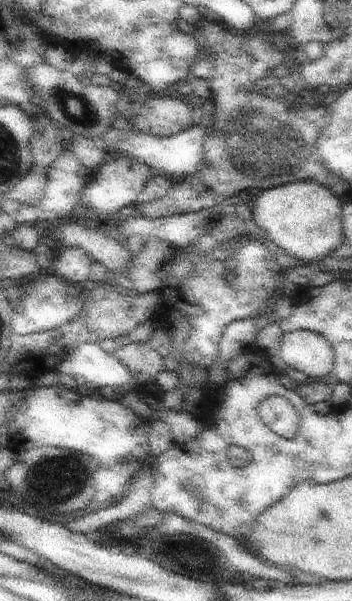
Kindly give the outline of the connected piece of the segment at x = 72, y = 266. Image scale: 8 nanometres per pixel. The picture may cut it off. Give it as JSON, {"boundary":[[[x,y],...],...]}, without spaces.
{"boundary":[[[66,247],[59,254],[59,262],[55,270],[69,282],[85,282],[90,278],[93,261],[82,248]]]}

